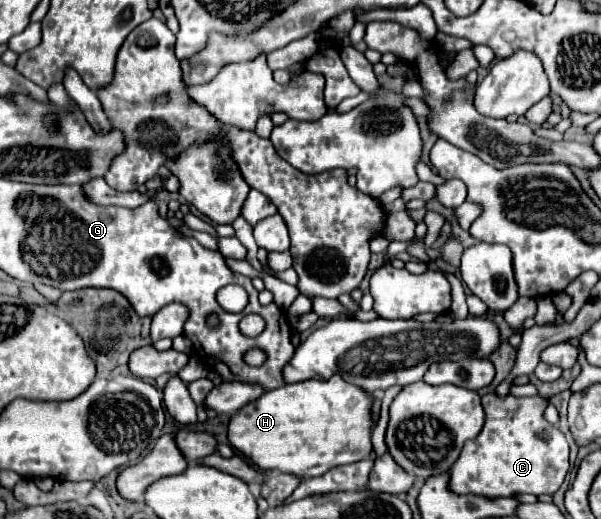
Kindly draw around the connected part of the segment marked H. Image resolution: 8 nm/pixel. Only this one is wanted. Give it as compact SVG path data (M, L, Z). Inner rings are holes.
M339 375L329 381L301 381L283 385L279 389L271 389L261 397L261 401L255 401L253 405L245 405L241 413L231 417L229 423L229 443L239 453L243 453L253 465L257 465L261 471L279 469L281 473L295 473L299 477L315 477L321 473L327 473L333 467L349 465L361 459L367 459L373 451L371 445L371 431L373 431L373 397L371 393L363 391L357 385L351 385L343 381Z

